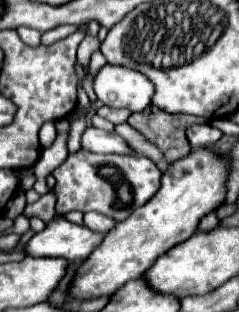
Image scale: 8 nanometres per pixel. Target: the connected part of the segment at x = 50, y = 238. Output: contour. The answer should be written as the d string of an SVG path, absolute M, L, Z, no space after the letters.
M55 216L43 232L35 234L25 252L29 256L61 256L69 260L67 274L61 282L71 282L87 256L103 242L103 232L91 232L87 226L71 224L63 216Z

